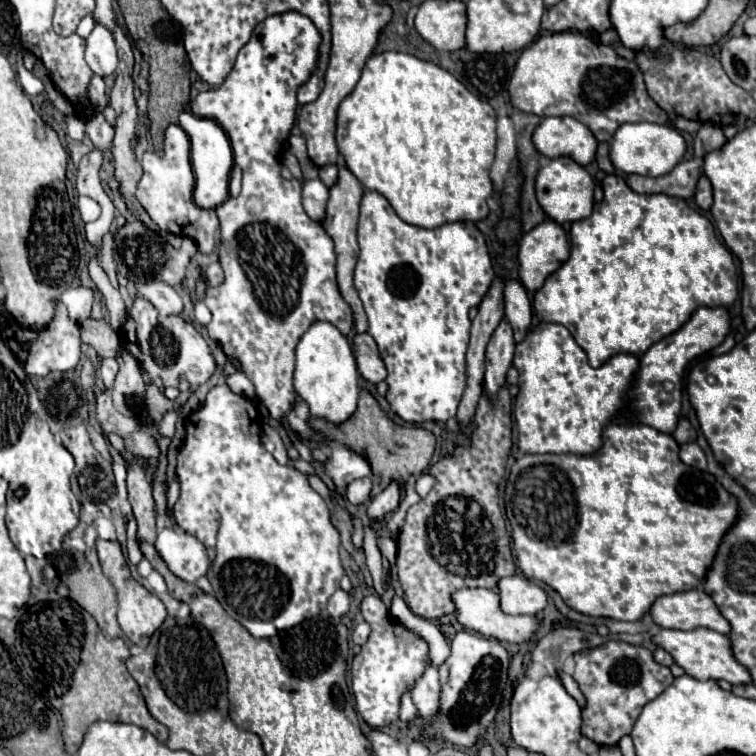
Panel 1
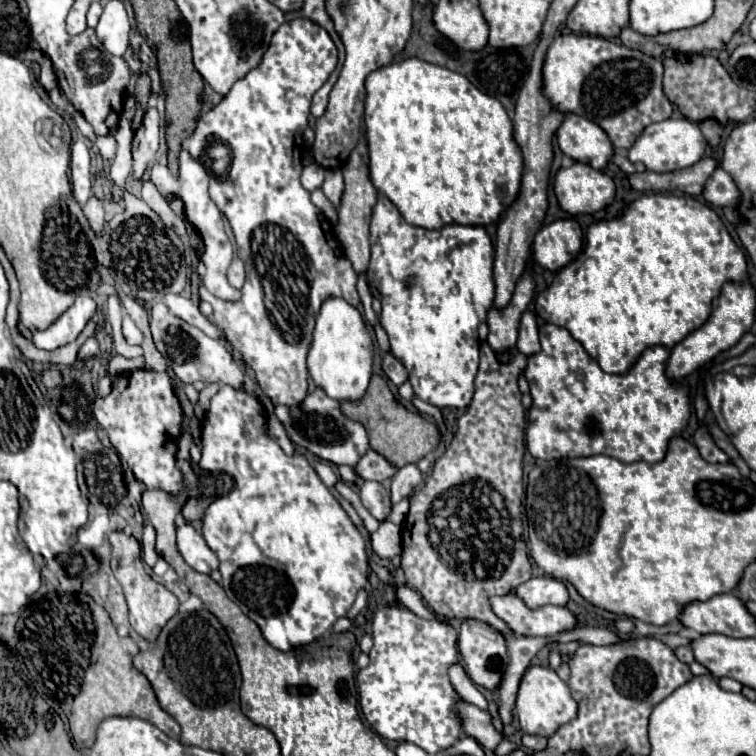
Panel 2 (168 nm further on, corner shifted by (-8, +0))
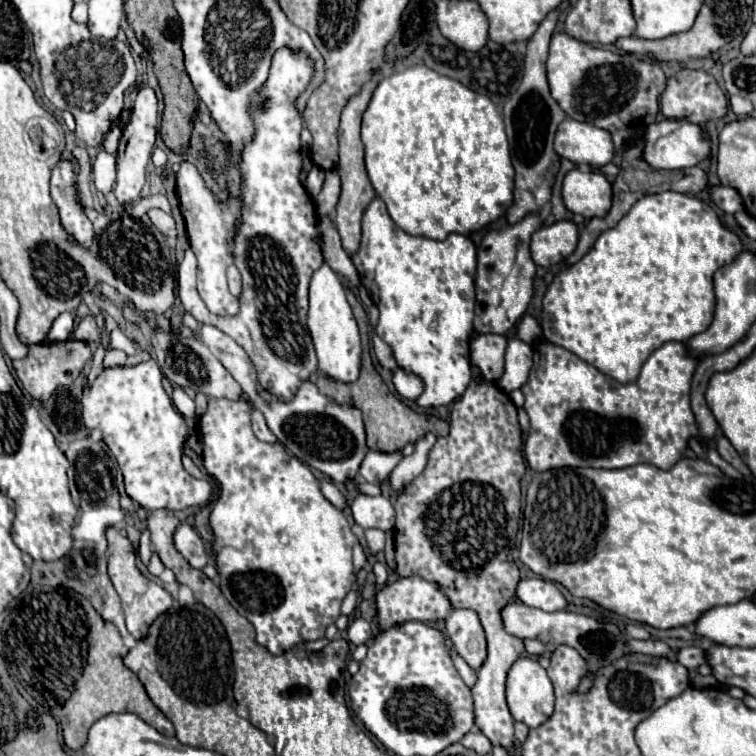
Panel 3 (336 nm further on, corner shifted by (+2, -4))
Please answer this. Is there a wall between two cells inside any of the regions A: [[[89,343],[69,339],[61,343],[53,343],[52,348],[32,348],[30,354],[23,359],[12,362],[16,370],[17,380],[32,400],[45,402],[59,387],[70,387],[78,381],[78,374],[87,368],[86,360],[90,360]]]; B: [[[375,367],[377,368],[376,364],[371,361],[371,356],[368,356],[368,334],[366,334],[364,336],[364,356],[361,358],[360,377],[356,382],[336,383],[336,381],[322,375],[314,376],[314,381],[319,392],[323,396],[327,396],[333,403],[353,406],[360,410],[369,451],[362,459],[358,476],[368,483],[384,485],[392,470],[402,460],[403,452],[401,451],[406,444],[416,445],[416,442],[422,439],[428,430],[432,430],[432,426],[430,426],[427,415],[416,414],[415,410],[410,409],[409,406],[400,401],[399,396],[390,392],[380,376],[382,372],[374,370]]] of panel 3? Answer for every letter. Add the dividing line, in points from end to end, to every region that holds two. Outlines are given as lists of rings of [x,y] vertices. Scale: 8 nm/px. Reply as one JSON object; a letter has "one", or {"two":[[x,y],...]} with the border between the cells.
{"A":"one","B":{"two":[[369,450],[384,452],[400,451]]}}

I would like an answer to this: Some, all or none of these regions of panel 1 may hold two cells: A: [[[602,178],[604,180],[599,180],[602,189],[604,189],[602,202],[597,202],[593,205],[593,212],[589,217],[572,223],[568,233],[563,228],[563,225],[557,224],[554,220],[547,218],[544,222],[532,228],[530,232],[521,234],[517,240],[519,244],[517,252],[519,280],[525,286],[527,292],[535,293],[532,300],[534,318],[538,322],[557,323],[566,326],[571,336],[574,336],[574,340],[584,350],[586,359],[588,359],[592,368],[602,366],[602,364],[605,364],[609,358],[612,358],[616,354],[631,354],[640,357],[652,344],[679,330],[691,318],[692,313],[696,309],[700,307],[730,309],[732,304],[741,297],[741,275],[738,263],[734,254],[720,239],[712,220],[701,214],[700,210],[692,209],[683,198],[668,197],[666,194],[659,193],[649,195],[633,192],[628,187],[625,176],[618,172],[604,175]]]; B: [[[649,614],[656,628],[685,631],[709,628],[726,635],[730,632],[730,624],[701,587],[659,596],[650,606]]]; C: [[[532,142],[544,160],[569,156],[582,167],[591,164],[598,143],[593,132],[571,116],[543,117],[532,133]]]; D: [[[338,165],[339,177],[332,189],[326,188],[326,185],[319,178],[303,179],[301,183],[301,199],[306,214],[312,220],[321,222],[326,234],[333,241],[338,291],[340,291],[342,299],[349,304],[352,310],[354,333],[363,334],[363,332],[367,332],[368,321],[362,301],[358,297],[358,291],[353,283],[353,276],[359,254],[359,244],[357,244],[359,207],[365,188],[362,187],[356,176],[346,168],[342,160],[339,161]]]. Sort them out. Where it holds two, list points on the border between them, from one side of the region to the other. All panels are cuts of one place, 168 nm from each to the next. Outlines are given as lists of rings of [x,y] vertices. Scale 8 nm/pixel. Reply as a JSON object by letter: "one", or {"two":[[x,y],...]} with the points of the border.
{"A":{"two":[[568,233],[570,247],[568,257],[534,292]]},"B":"one","C":"one","D":{"two":[[329,189],[326,208],[321,221]]}}

